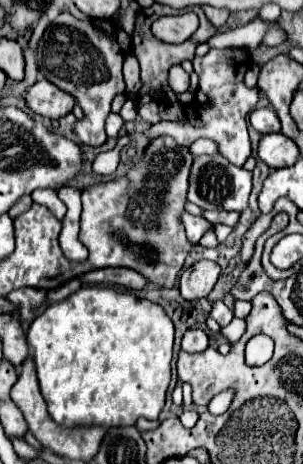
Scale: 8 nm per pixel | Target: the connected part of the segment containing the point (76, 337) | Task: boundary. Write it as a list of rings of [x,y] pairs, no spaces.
[[[82,287],[36,317],[26,337],[28,349],[32,349],[40,391],[46,399],[48,413],[58,425],[126,427],[136,425],[138,417],[158,419],[170,383],[174,345],[174,325],[160,305],[110,287]]]

